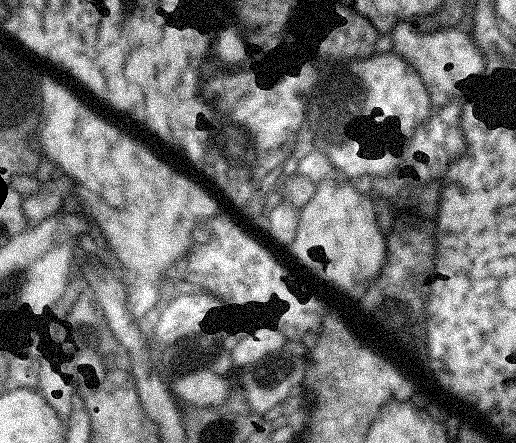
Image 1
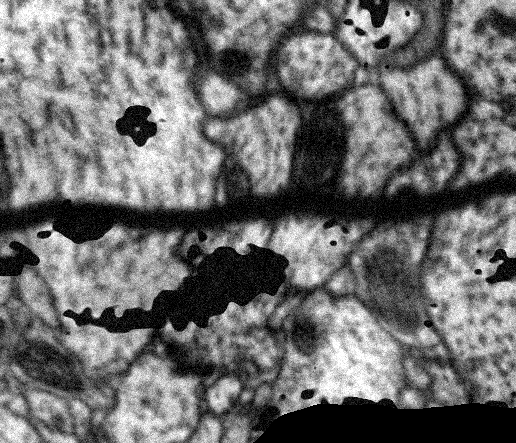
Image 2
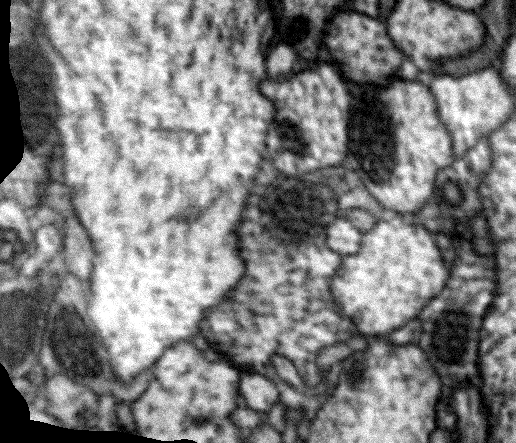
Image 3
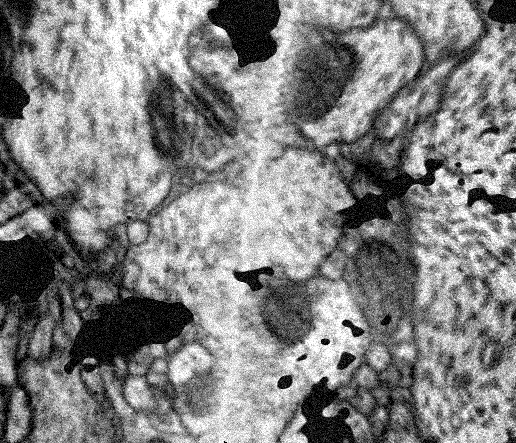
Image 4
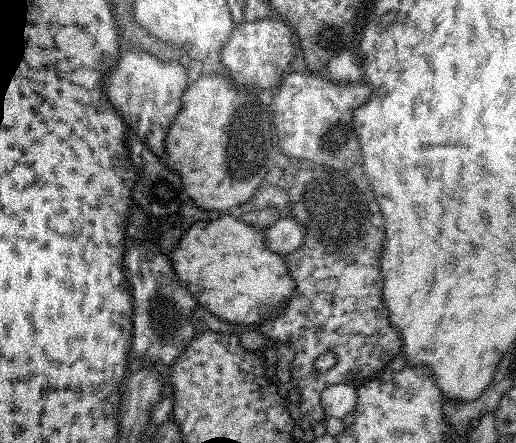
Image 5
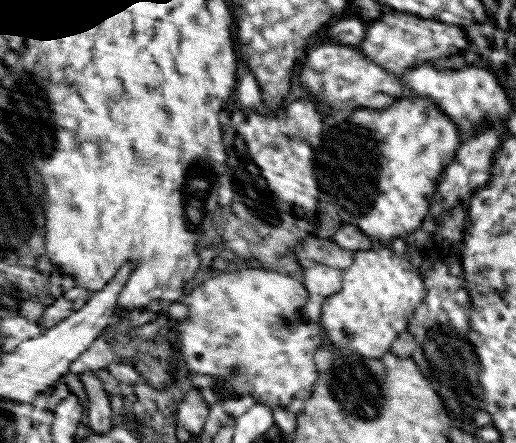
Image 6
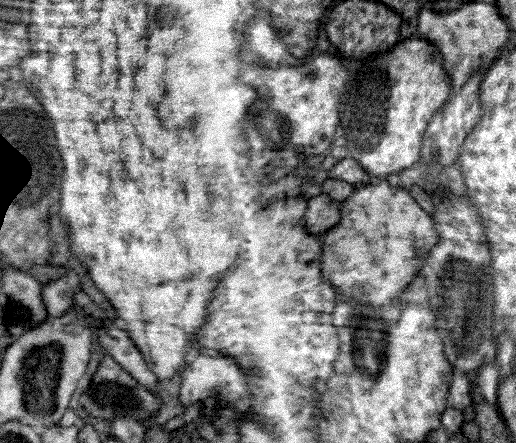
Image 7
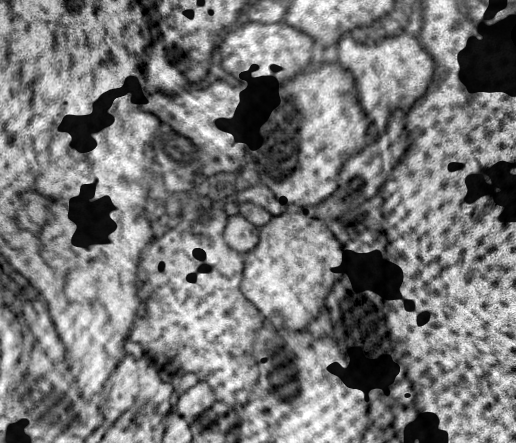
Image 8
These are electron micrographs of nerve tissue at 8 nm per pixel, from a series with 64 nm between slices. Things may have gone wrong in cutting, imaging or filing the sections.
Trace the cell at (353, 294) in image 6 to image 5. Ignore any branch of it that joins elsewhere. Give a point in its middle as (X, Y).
(239, 281)

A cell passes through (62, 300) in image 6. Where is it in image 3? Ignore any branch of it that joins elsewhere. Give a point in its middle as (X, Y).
(49, 241)

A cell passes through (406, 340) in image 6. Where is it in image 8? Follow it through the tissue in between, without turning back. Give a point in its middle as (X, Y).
(322, 326)

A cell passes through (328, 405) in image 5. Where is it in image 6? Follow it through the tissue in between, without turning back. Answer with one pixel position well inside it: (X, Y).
(258, 421)

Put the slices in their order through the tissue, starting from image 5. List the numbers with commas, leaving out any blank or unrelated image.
5, 3, 2, 8, 7, 1, 4, 6

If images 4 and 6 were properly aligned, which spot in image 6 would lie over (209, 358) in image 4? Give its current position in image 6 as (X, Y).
(270, 421)

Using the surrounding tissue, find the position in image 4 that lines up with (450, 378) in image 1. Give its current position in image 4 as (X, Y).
(431, 329)

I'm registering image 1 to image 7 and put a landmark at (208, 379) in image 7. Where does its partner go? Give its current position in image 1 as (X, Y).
(187, 327)

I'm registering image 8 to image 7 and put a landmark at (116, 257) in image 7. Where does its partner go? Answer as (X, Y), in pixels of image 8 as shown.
(31, 246)

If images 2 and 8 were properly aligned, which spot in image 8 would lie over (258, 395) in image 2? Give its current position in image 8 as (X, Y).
(229, 416)

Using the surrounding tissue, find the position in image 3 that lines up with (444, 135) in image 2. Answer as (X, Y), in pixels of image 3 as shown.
(481, 132)

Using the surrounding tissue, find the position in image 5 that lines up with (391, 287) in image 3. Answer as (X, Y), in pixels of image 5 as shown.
(232, 275)

